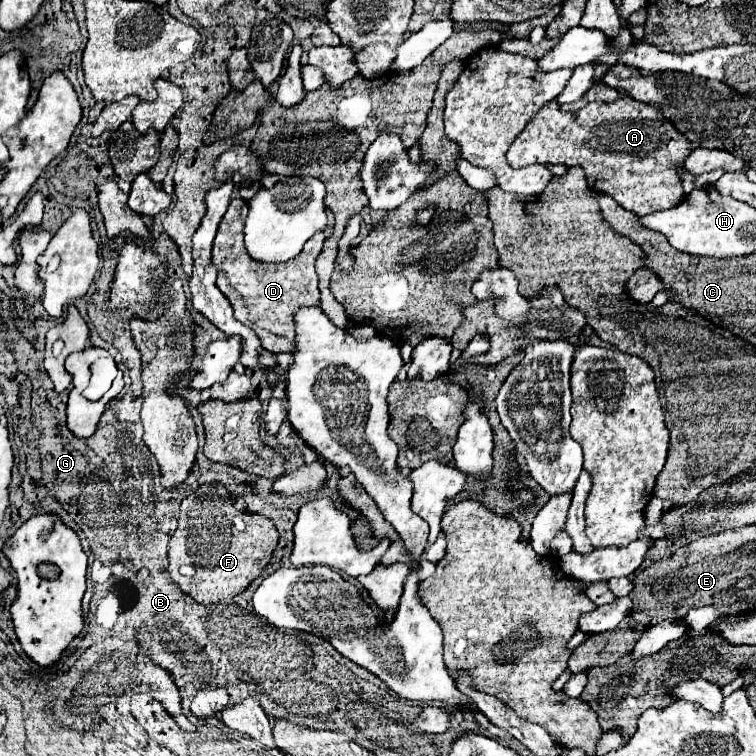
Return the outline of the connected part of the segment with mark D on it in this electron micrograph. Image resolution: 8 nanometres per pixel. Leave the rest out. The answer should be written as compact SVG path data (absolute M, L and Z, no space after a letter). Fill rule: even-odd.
M233 198L227 214L223 216L215 244L213 244L213 264L217 268L217 288L225 294L233 306L235 318L249 326L261 346L273 354L293 352L293 310L297 306L319 304L319 288L315 274L315 260L323 248L325 234L315 234L313 240L305 244L303 254L281 264L263 264L249 258L243 244L243 224L247 218L247 202L243 198ZM257 328L265 332L257 332Z

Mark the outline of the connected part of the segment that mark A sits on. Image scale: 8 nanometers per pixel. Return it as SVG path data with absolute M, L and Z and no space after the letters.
M621 94L617 102L591 102L575 114L561 112L557 102L549 102L515 138L506 158L514 169L531 164L581 166L593 192L607 194L625 210L641 216L683 202L685 194L677 166L683 164L689 154L691 142L673 130L673 124L657 106Z

